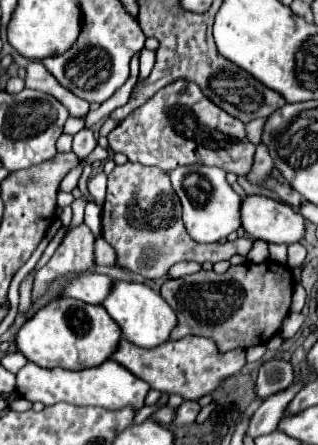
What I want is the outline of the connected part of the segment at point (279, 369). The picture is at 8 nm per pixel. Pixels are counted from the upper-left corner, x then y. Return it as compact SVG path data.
M267 360L261 368L259 368L259 376L255 380L255 396L259 396L261 400L285 390L287 386L291 386L293 382L293 366L287 360Z

